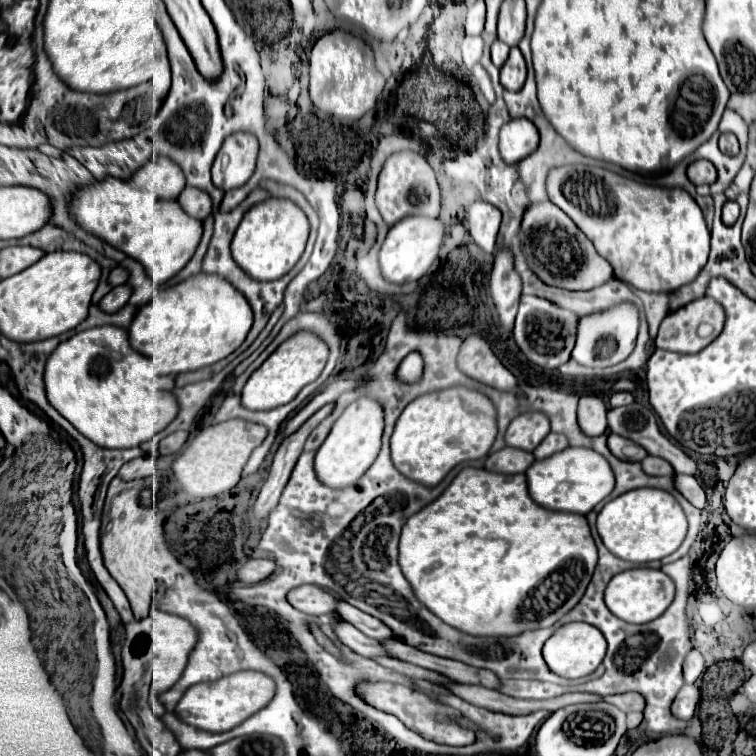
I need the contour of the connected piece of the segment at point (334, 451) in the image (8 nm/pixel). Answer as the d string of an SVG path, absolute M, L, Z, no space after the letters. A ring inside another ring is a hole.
M362 396L362 400L354 400L342 416L334 422L328 438L316 452L316 474L318 480L330 488L346 488L352 486L376 460L382 446L384 432L384 412L376 400Z

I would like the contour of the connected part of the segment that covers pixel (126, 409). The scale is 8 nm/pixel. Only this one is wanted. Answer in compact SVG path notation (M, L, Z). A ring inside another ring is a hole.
M98 326L74 334L70 340L62 342L46 362L46 394L50 404L70 420L86 438L102 448L132 448L148 442L154 434L162 432L178 414L178 400L172 392L166 390L132 390L126 388L126 368L130 364L130 354L138 354L130 348L126 340L126 328L122 326Z

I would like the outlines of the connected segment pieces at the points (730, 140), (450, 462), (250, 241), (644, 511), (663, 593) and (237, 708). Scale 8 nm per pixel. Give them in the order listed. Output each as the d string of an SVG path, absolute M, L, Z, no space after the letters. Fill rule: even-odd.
M722 134L720 136L720 150L724 154L730 154L730 156L738 154L738 140L736 140L736 136L734 134Z
M466 386L424 394L400 414L390 438L394 466L424 486L436 486L456 464L488 456L496 438L496 408L492 400Z
M268 198L244 214L232 240L232 258L254 280L276 280L300 260L308 234L308 218L294 202L286 198Z
M636 488L606 502L598 514L596 526L604 546L614 556L636 564L662 560L664 556L672 554L682 544L688 530L682 506L672 494L660 488Z
M654 568L624 570L608 582L604 600L606 600L608 610L614 616L618 616L620 620L630 622L630 624L646 624L646 622L652 622L654 618L662 616L664 610L672 604L672 600L674 600L674 582L662 570L654 570Z
M242 670L214 682L200 682L196 686L190 686L174 712L180 716L180 720L184 720L190 726L208 732L226 732L242 724L258 710L262 710L274 698L274 692L276 684L274 680L270 680L270 676L254 670Z

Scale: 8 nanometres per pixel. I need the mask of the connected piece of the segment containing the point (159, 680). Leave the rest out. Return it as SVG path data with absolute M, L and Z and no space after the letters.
M154 612L152 614L152 626L150 626L150 646L148 646L148 654L150 654L150 688L156 694L162 694L166 690L170 690L176 680L182 676L188 656L194 650L194 644L198 642L198 630L182 616L176 614L168 614L168 612Z

